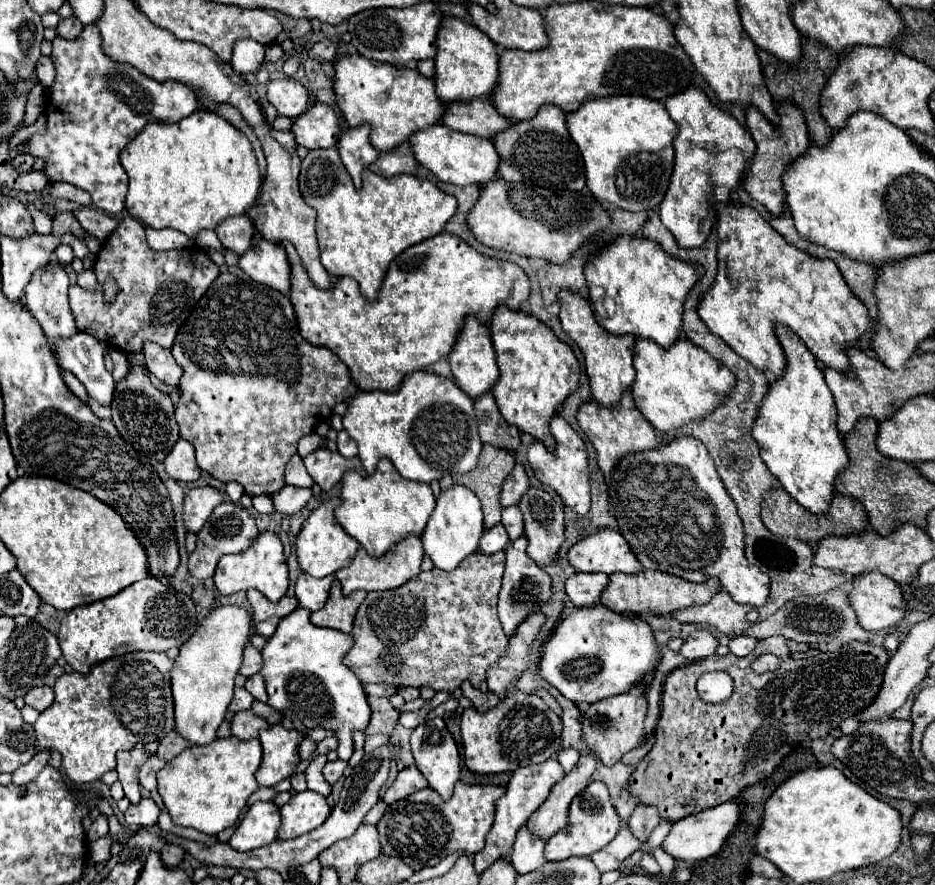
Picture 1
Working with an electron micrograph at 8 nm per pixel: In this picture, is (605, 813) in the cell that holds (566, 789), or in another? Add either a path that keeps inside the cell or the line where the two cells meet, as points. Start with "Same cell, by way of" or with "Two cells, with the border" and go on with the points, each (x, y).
Two cells, with the border (546, 840), (551, 839), (552, 835), (566, 827), (568, 809), (572, 799), (575, 799), (582, 791), (585, 791), (591, 780)

